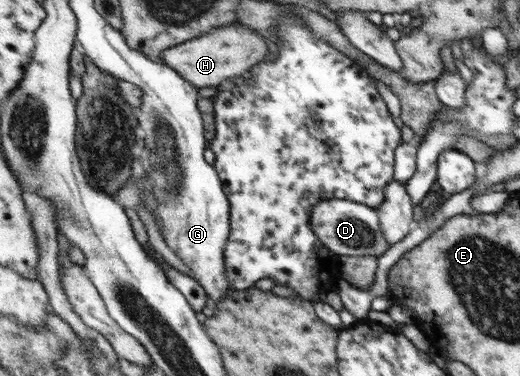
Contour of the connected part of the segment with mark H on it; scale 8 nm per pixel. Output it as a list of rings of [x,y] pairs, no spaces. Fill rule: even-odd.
[[[234,24],[213,29],[200,38],[166,51],[163,54],[164,62],[197,88],[217,86],[231,78],[240,79],[251,73],[252,69],[258,67],[270,55],[266,41],[261,37],[263,35],[253,30],[255,29]]]

